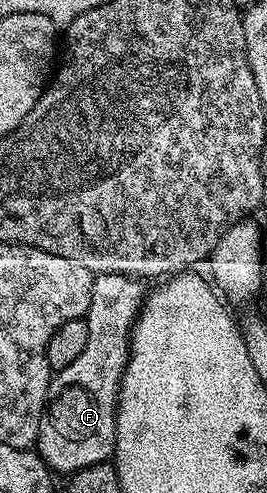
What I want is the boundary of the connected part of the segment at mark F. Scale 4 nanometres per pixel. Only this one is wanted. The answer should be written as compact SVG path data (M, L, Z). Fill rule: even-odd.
M97 275L93 278L86 316L86 345L72 364L53 374L34 444L44 464L53 472L81 471L113 458L116 450L116 394L120 392L120 378L128 363L132 325L144 306L145 294L145 284L131 275Z

